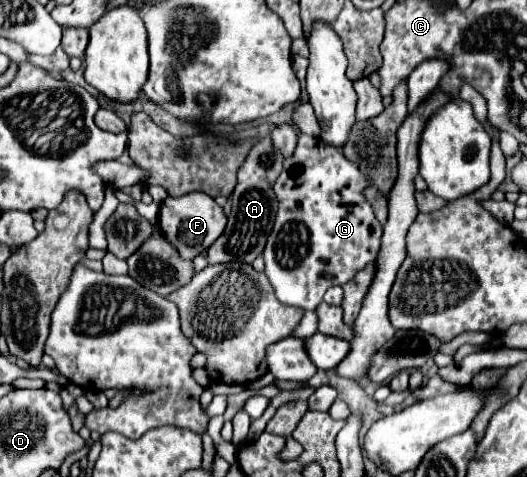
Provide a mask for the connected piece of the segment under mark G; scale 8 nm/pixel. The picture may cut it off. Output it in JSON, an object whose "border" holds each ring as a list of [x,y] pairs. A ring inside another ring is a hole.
{"border":[[[299,135],[297,149],[293,157],[285,159],[283,173],[275,183],[279,211],[275,217],[273,233],[269,235],[267,247],[263,251],[265,275],[269,277],[281,303],[299,307],[303,311],[313,311],[323,301],[323,293],[329,287],[349,283],[357,275],[357,271],[375,261],[383,231],[381,223],[375,219],[371,203],[363,195],[363,189],[367,189],[369,185],[369,177],[355,163],[347,161],[337,149],[321,145],[317,137]]]}

